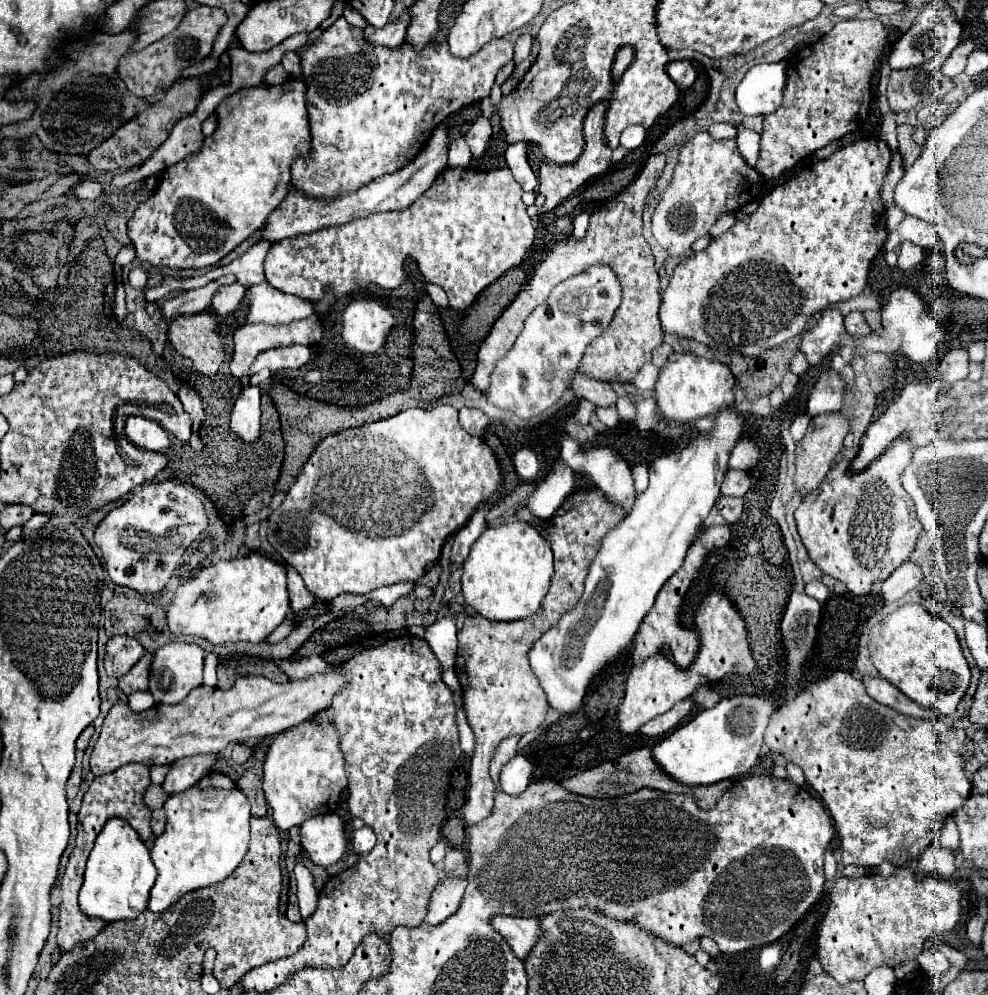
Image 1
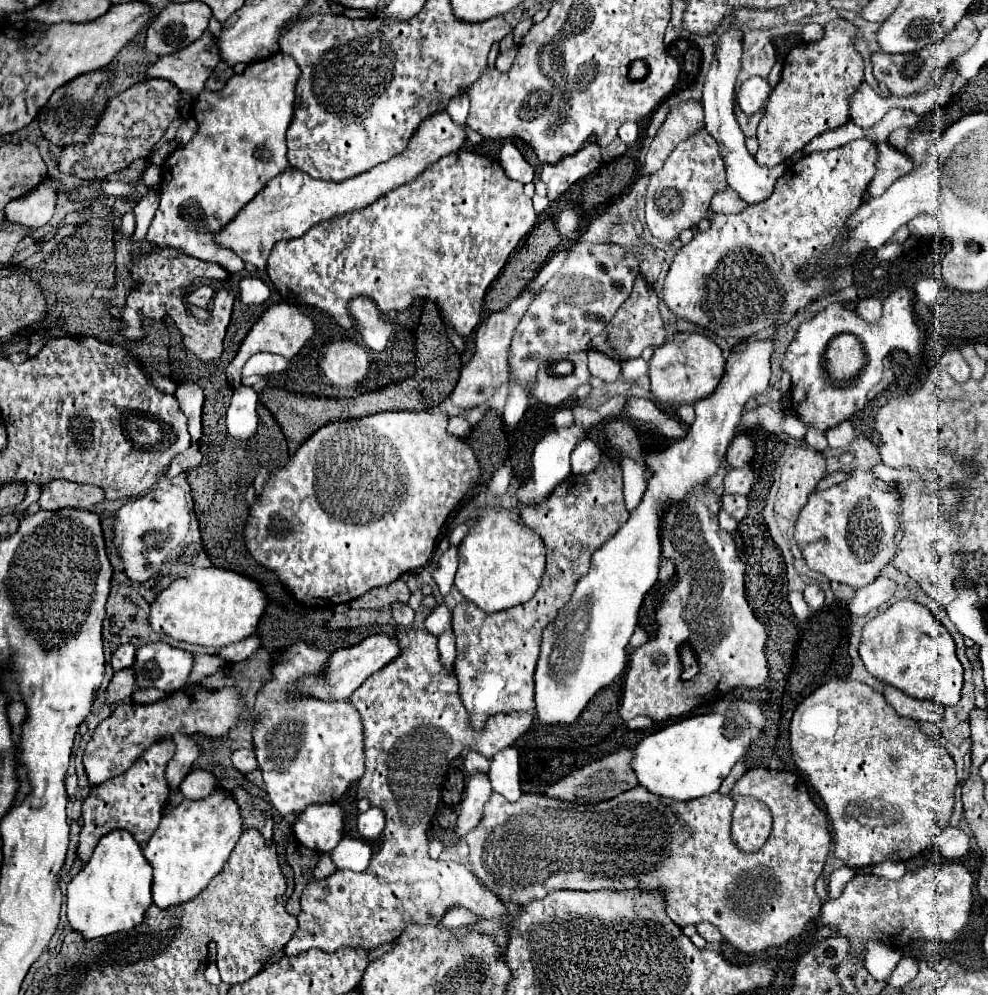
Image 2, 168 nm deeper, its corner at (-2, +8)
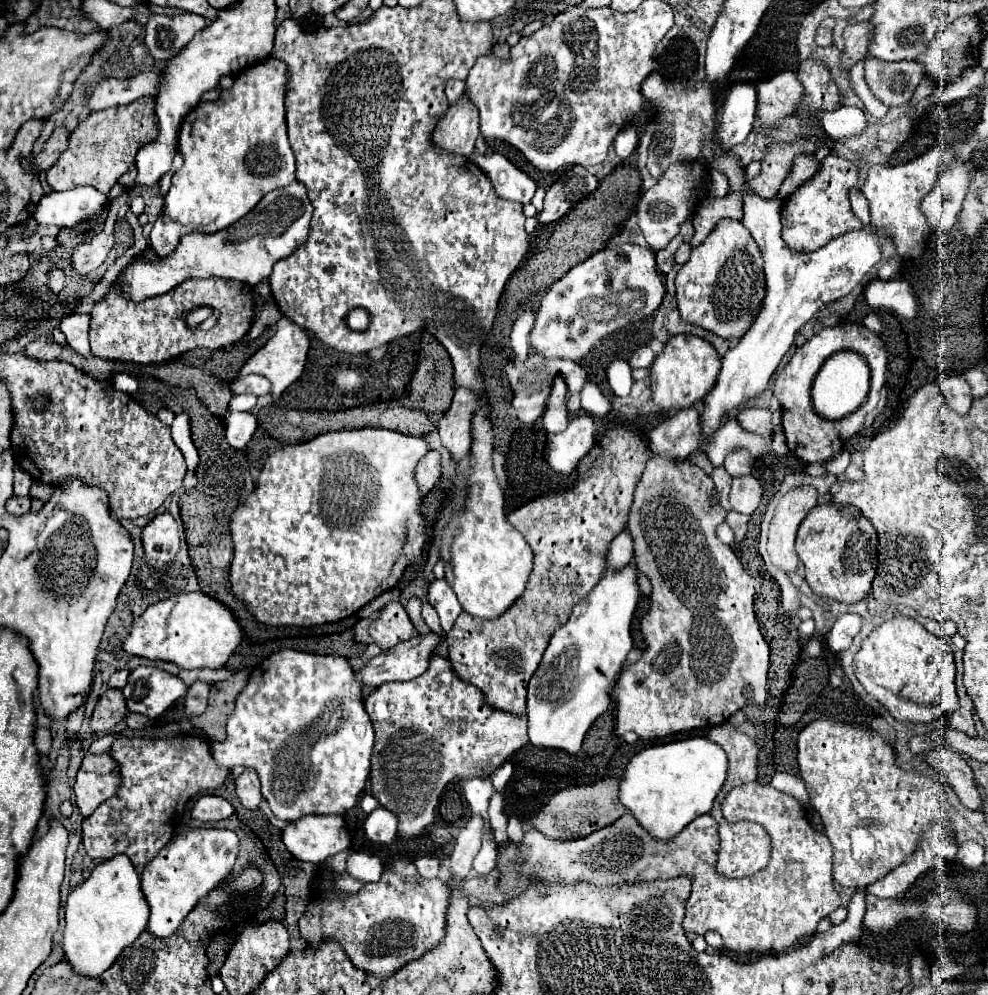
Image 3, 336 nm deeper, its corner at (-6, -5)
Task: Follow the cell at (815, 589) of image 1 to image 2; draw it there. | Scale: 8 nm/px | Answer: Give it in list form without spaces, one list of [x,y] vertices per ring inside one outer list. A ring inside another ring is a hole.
[[[817,583],[807,585],[807,589],[805,589],[805,601],[807,601],[815,611],[819,611],[819,609],[823,607],[823,603],[825,603],[825,593],[823,593],[823,589],[821,589]]]

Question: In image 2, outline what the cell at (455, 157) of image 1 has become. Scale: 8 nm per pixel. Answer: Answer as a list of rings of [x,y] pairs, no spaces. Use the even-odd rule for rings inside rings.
[[[459,93],[457,97],[453,97],[453,101],[447,107],[447,113],[451,115],[451,119],[457,125],[463,127],[465,125],[465,119],[467,119],[467,113],[469,113],[469,97],[465,93]]]

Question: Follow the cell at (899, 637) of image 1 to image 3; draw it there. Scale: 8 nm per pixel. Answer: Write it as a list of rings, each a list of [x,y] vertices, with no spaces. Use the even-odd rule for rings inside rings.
[[[905,616],[883,622],[863,640],[861,650],[853,656],[853,672],[863,688],[875,700],[879,700],[895,720],[903,724],[929,724],[943,714],[951,714],[959,706],[955,694],[955,664],[951,646],[929,634],[919,622]]]

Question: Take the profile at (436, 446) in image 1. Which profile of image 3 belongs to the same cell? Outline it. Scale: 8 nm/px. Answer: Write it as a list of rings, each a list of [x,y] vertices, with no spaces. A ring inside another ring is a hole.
[[[359,428],[359,430],[339,430],[339,432],[325,432],[315,436],[313,440],[307,440],[297,446],[283,446],[279,450],[269,452],[261,474],[255,482],[253,492],[245,498],[243,504],[239,504],[233,514],[229,516],[229,530],[233,538],[233,560],[229,568],[229,582],[233,596],[247,606],[251,616],[263,624],[263,626],[321,626],[321,624],[333,624],[347,616],[353,616],[357,610],[361,610],[365,604],[369,604],[373,598],[383,594],[385,590],[393,588],[399,578],[403,576],[407,564],[417,564],[421,560],[423,548],[427,544],[425,536],[425,520],[421,516],[421,498],[419,488],[413,480],[415,464],[421,456],[425,456],[427,444],[423,438],[399,434],[385,428]]]

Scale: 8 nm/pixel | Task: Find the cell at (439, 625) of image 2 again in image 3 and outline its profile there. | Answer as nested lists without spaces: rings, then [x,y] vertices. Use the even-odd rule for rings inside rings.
[[[443,578],[431,582],[429,592],[427,592],[427,602],[437,610],[439,618],[441,618],[441,628],[445,632],[451,630],[455,618],[463,612],[461,604],[459,604],[453,590],[451,590],[451,586]]]

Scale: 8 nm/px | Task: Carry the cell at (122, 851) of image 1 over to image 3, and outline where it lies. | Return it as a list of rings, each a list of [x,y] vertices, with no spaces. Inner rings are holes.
[[[123,854],[99,864],[93,874],[71,890],[65,904],[63,954],[73,972],[85,978],[103,974],[123,948],[131,946],[145,930],[149,920],[149,904],[141,892],[141,880]]]

